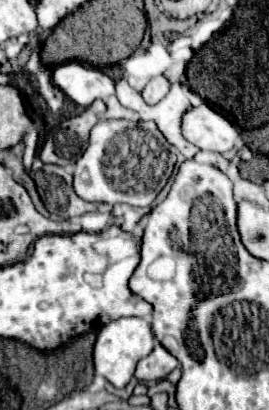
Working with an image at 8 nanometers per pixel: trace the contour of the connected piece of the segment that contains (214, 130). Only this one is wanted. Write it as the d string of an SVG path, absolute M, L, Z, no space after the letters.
M206 102L200 108L190 108L184 114L184 136L200 150L228 152L236 146L240 138L238 126L220 116Z

